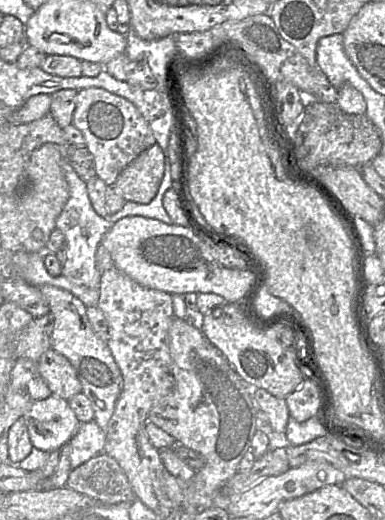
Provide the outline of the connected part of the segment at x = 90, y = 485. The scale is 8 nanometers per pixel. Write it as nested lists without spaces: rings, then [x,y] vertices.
[[[104,453],[71,469],[65,487],[104,504],[131,504],[137,499],[121,466]]]

